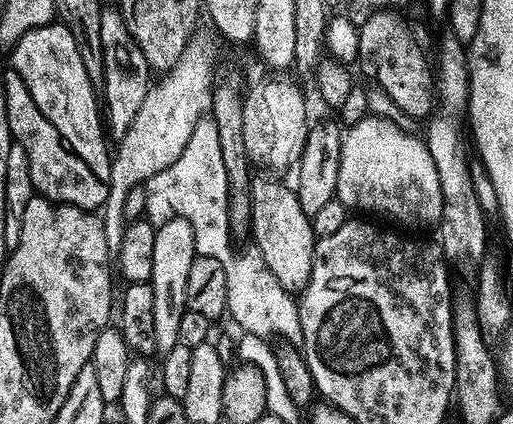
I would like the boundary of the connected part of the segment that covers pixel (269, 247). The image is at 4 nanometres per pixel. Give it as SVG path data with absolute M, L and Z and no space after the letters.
M277 192L273 198L273 203L264 202L259 196L254 197L252 233L257 234L259 252L267 264L267 268L275 276L282 290L286 294L293 296L295 292L304 291L309 285L309 278L312 276L313 264L315 261L315 246L313 250L312 221L306 217L303 208L299 208L299 200L296 193Z

